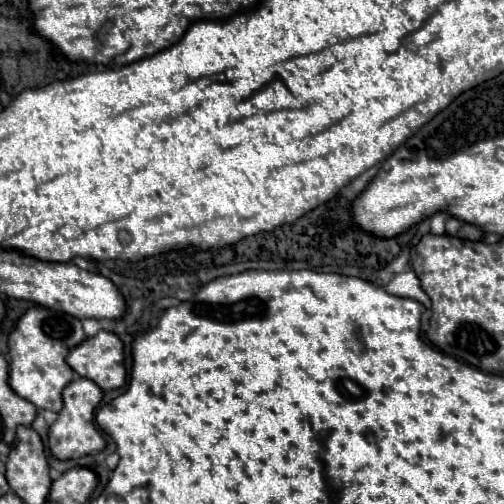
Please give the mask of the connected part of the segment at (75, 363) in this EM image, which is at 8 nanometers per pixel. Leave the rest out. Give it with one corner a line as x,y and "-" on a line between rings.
100,331
96,337
86,339
68,355
68,365
86,379
92,379
104,391
118,389
126,383
124,345
118,335

